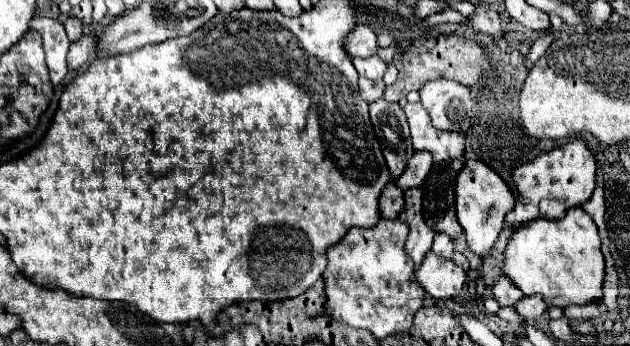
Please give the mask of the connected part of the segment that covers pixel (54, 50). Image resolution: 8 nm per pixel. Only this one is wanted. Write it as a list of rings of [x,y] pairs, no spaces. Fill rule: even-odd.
[[[35,16],[35,20],[31,20],[31,28],[35,28],[43,38],[47,66],[49,66],[49,72],[51,72],[51,84],[53,84],[53,88],[59,88],[65,74],[67,74],[65,56],[67,56],[69,44],[71,44],[69,38],[67,38],[65,26],[57,20]]]

